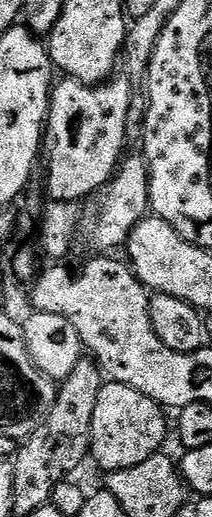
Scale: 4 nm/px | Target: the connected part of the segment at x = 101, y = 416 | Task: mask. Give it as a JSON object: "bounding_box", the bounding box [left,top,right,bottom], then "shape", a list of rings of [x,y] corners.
{"bounding_box":[89,380,166,474],"shape":[[[107,380],[98,392],[96,411],[92,415],[92,435],[90,436],[89,456],[107,474],[118,472],[121,469],[136,467],[163,448],[166,441],[166,417],[163,406],[157,405],[148,395],[128,387],[124,383]]]}

